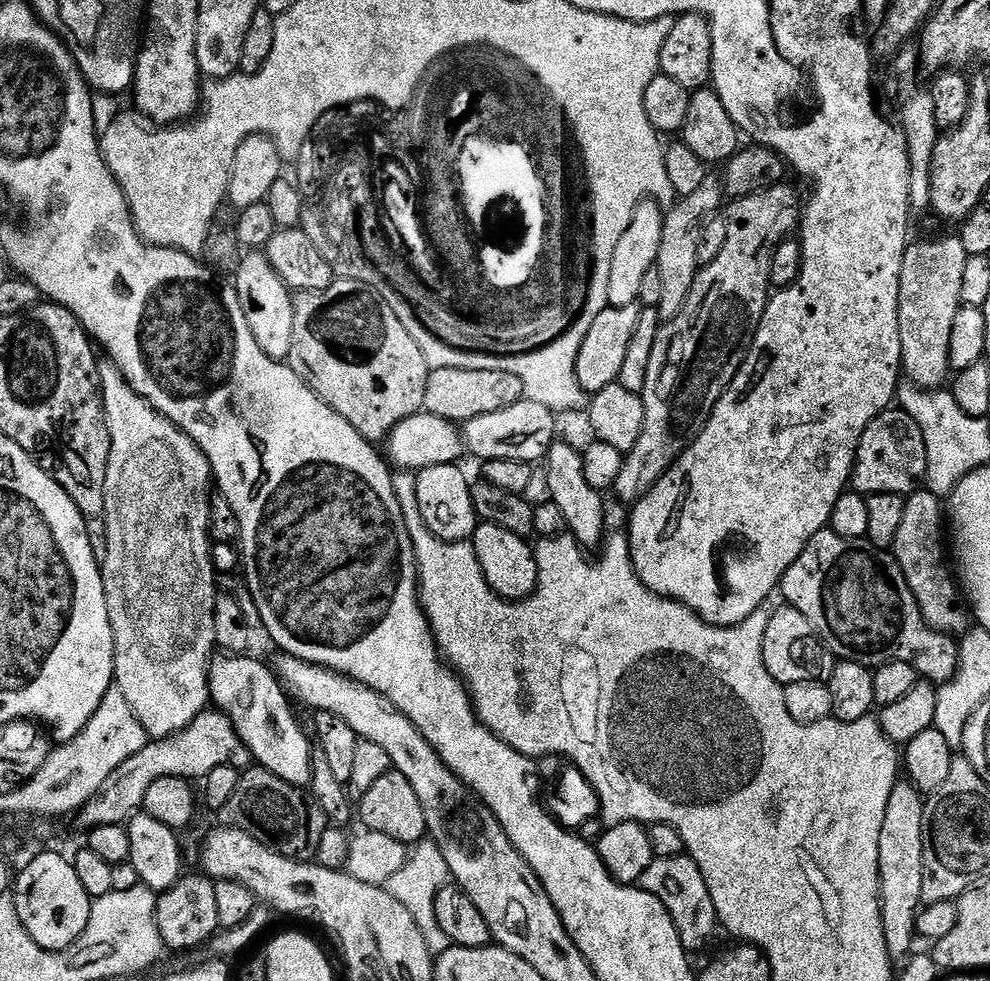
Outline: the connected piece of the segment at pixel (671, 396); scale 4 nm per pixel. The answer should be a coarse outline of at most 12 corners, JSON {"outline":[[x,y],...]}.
{"outline":[[802,196],[733,199],[661,327],[614,495],[641,500],[748,357]]}

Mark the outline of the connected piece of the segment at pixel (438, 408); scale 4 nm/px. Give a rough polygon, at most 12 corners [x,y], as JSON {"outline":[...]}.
{"outline":[[431,369],[423,411],[453,422],[525,399],[499,370]]}

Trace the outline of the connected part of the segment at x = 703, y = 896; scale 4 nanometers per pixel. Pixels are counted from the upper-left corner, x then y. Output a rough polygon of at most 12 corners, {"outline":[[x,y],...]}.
{"outline":[[691,856],[653,860],[639,887],[666,906],[685,952],[718,932]]}

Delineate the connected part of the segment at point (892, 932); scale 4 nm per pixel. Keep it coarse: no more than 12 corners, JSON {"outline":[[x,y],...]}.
{"outline":[[897,779],[878,838],[893,962],[913,955],[925,793]]}

